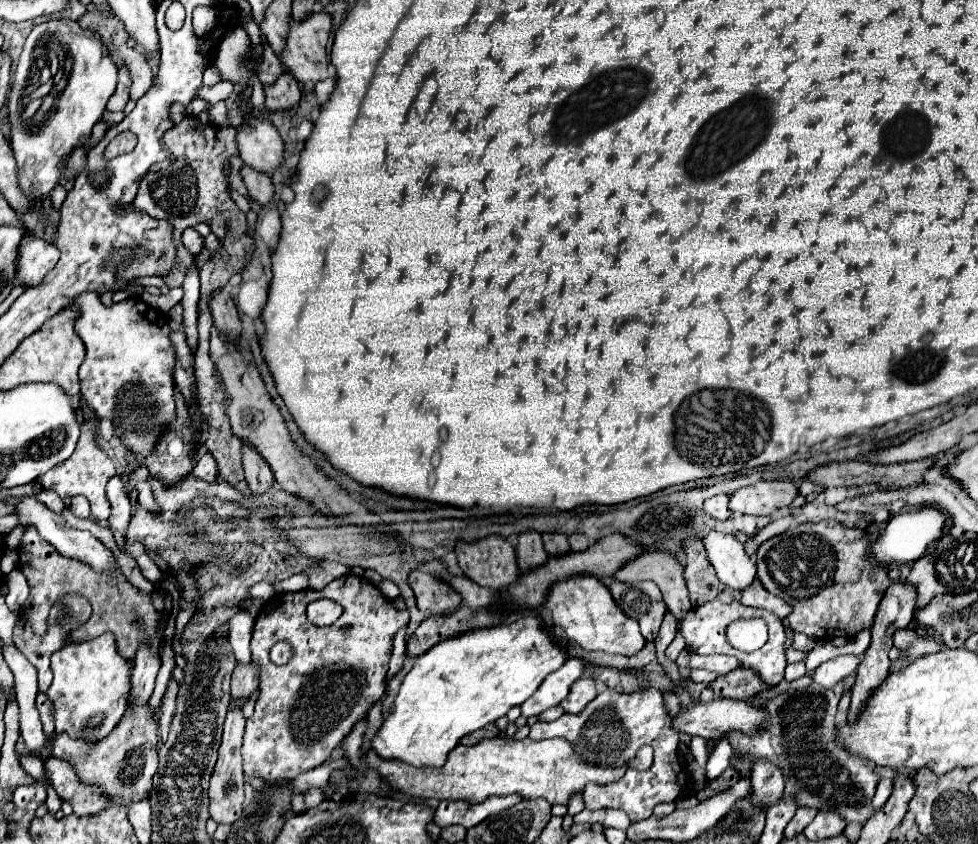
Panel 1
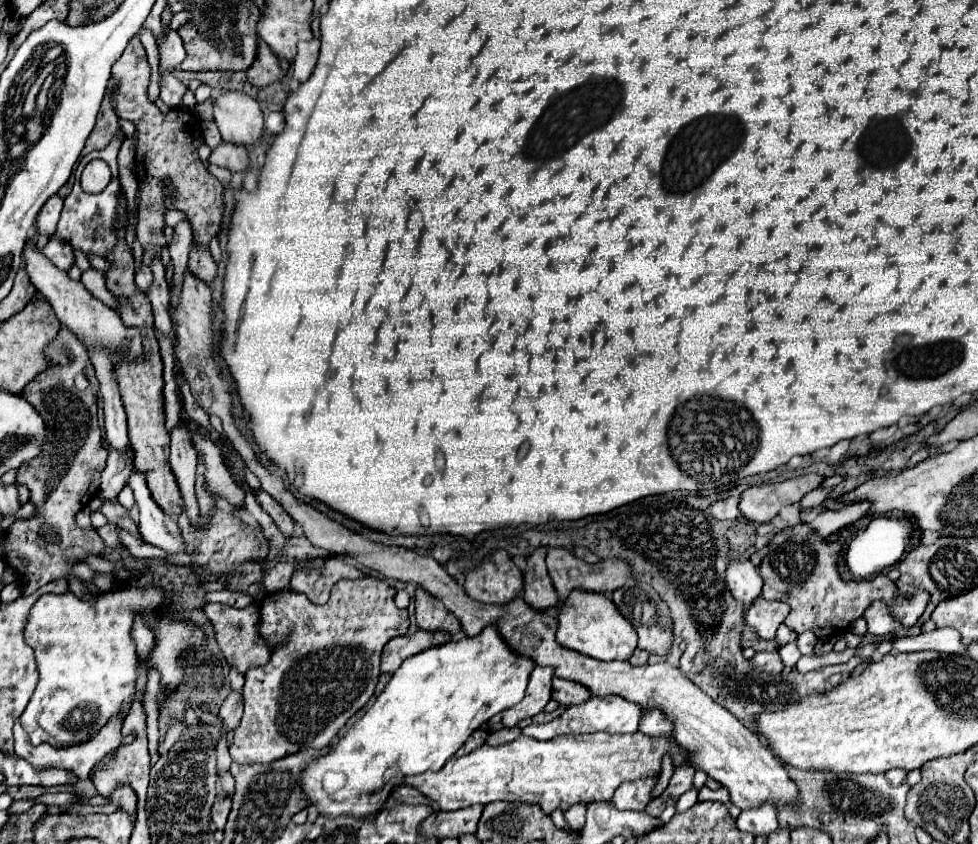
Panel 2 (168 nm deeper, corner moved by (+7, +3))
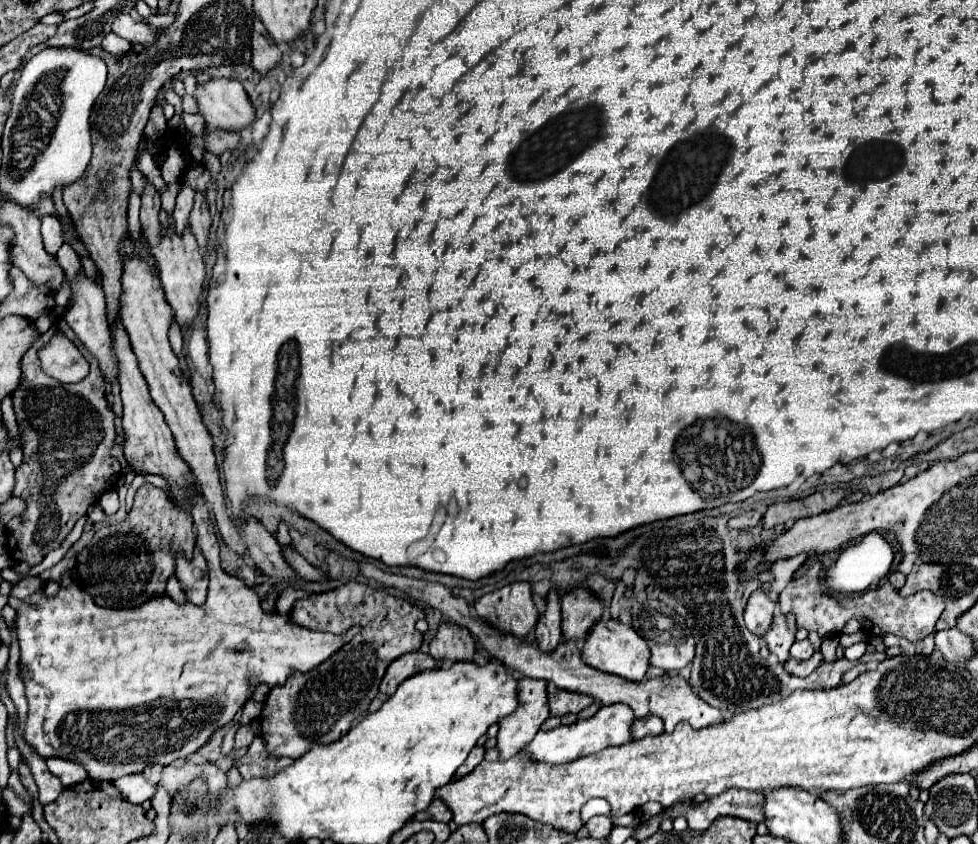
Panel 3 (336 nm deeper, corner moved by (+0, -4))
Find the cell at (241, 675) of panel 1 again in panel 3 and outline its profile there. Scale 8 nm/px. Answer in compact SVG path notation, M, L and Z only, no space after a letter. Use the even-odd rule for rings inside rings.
M239 724L237 734L235 734L235 748L247 748L255 738L255 732L249 724Z

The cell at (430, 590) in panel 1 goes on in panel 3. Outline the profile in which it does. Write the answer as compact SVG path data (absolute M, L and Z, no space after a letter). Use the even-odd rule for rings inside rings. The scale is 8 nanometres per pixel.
M439 624L437 634L429 644L433 658L441 660L473 660L475 638L471 632L457 624Z

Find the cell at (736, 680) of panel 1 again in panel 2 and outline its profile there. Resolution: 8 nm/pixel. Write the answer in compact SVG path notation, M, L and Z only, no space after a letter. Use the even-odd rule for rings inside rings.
M774 651L774 653L756 653L752 661L754 661L756 667L760 667L768 673L780 673L784 669L782 659L778 657L778 651Z

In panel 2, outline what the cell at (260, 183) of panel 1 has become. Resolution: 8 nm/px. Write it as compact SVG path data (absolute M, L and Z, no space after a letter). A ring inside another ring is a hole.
M222 141L218 147L212 149L208 161L216 165L224 165L230 171L244 171L248 167L248 153L244 145Z

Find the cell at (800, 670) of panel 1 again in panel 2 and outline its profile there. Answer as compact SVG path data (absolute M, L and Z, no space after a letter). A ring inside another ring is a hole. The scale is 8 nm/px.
M786 643L786 645L782 645L782 647L778 649L778 653L780 653L780 657L782 657L782 661L784 661L784 665L786 665L788 669L794 667L796 661L800 659L800 651L798 651L796 643Z

